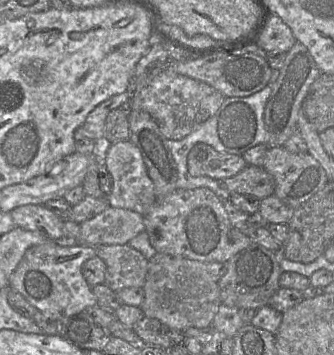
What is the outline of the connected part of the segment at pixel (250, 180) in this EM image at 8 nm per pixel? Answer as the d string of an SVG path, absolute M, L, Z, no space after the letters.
M247 165L241 172L222 181L226 194L240 193L264 199L275 190L274 178L263 167Z

